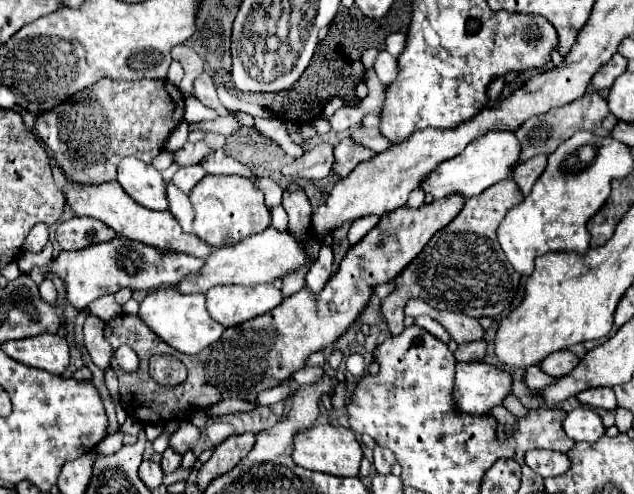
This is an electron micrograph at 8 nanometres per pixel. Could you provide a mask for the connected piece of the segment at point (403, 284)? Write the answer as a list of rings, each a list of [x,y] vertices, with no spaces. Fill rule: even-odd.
[[[513,178],[501,180],[501,184],[493,184],[493,188],[487,188],[481,192],[481,196],[467,200],[453,222],[441,228],[441,232],[437,232],[423,248],[421,256],[417,256],[417,260],[413,260],[405,272],[395,278],[397,288],[387,300],[383,300],[385,306],[403,312],[409,298],[421,296],[433,308],[461,312],[473,318],[499,316],[505,312],[519,290],[521,276],[511,268],[503,254],[497,242],[497,228],[507,210],[521,200],[523,194]]]

